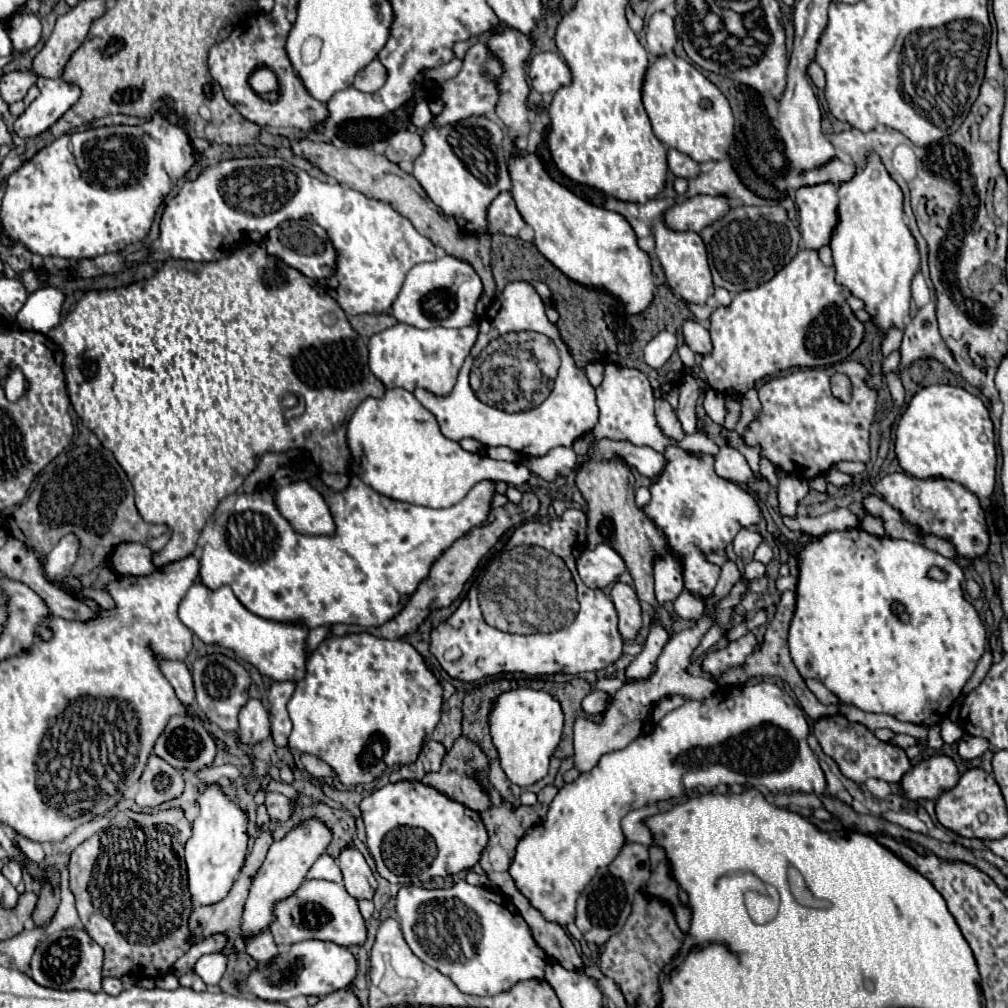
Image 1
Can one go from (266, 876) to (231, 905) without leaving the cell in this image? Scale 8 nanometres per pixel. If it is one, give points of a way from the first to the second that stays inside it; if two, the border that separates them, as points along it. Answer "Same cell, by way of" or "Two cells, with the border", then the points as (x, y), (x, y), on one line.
Two cells, with the border (236, 940), (244, 904), (251, 888), (251, 881), (263, 864), (273, 841)

